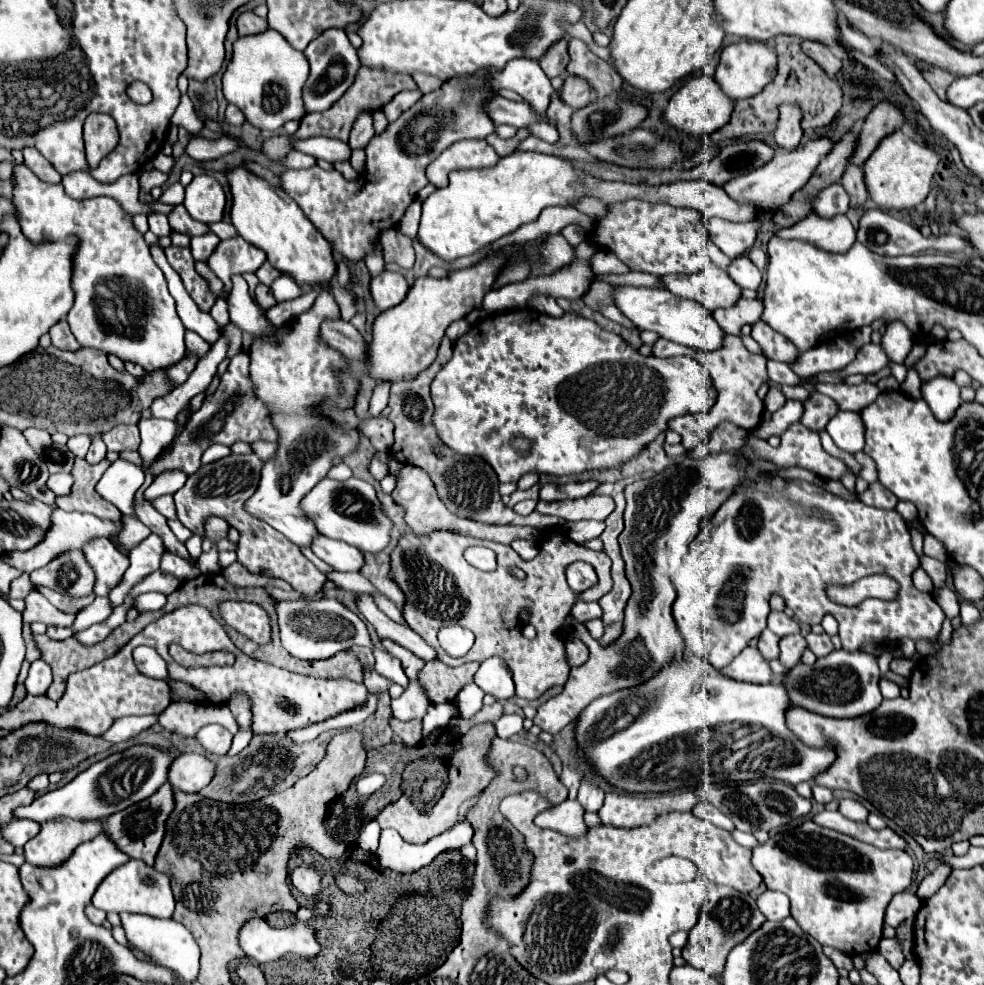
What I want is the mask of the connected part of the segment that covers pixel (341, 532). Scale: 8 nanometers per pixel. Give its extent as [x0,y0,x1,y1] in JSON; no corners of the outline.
[302,476,394,552]

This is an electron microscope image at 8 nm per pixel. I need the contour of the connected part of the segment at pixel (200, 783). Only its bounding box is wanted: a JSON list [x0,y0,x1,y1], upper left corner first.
[168,754,214,794]

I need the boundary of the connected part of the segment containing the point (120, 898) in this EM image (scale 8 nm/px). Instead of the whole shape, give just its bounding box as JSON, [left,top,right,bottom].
[92,860,174,918]

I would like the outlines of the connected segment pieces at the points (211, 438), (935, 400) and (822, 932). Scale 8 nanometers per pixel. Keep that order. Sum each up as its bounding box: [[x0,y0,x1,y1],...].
[[150,352,280,476],[922,376,960,420],[752,820,912,956]]

